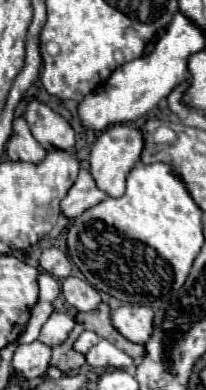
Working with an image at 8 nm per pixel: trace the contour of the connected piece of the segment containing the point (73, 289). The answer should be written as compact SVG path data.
M71 276L65 278L65 282L61 286L61 294L79 312L95 310L101 304L101 296L99 296L97 288L81 278L71 278Z

